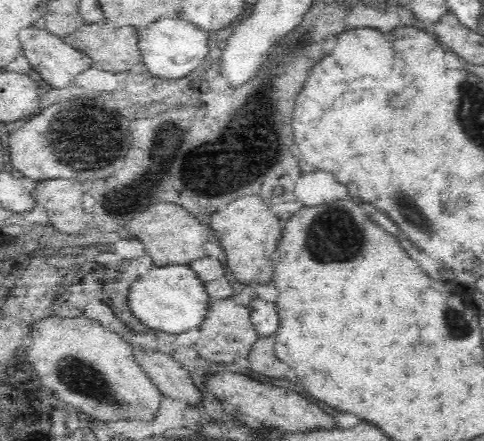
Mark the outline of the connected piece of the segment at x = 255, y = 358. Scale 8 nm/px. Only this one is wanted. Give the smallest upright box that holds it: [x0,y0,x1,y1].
[250,336,289,378]

